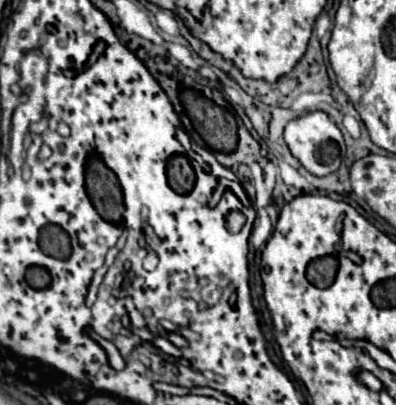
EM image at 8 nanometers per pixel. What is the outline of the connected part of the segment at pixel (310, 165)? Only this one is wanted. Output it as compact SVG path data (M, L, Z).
M313 111L313 113L307 113L307 115L291 121L285 129L285 143L291 149L291 155L295 159L299 159L299 163L311 175L317 175L317 177L325 177L329 173L335 173L339 169L347 150L341 131L329 119L329 115L323 111Z

